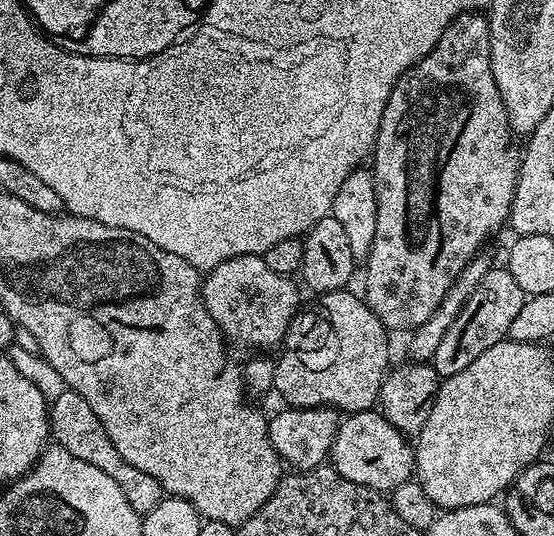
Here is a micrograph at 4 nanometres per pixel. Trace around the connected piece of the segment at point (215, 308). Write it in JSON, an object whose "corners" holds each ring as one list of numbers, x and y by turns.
{"corners":[[260,254,235,256,204,275,201,299,230,343,237,346,280,347,302,305,294,279,273,272]]}

